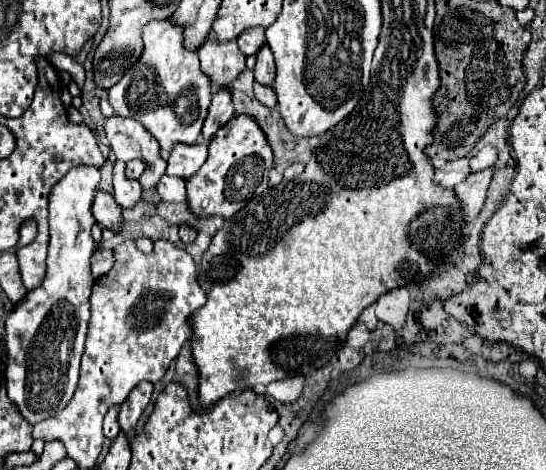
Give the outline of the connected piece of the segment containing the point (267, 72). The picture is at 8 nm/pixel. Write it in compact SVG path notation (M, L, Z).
M267 43L257 51L257 65L253 73L255 73L255 81L263 81L265 85L271 85L275 81L275 61L271 47Z

